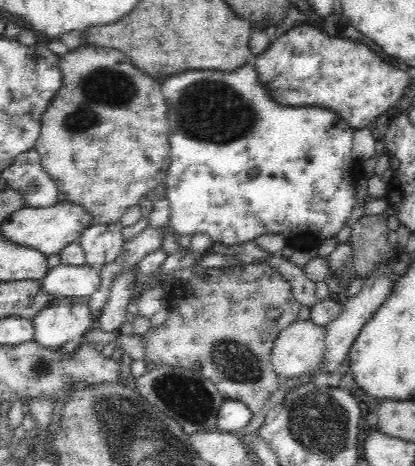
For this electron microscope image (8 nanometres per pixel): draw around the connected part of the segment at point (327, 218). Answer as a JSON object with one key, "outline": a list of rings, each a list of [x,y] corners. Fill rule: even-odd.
{"outline":[[[246,65],[236,73],[178,73],[162,83],[162,91],[168,104],[167,123],[171,129],[171,163],[162,186],[169,206],[167,224],[148,224],[140,234],[125,243],[120,257],[116,257],[114,263],[99,267],[102,283],[98,291],[86,299],[93,323],[91,328],[96,327],[102,313],[112,278],[122,268],[138,265],[143,257],[160,248],[168,231],[178,235],[206,233],[214,243],[229,246],[246,241],[254,242],[254,239],[266,233],[284,233],[286,237],[290,237],[290,229],[296,229],[296,233],[304,233],[308,229],[318,237],[329,239],[344,227],[356,205],[360,163],[352,155],[355,129],[332,108],[288,107],[276,103],[258,77],[254,65]]]}

